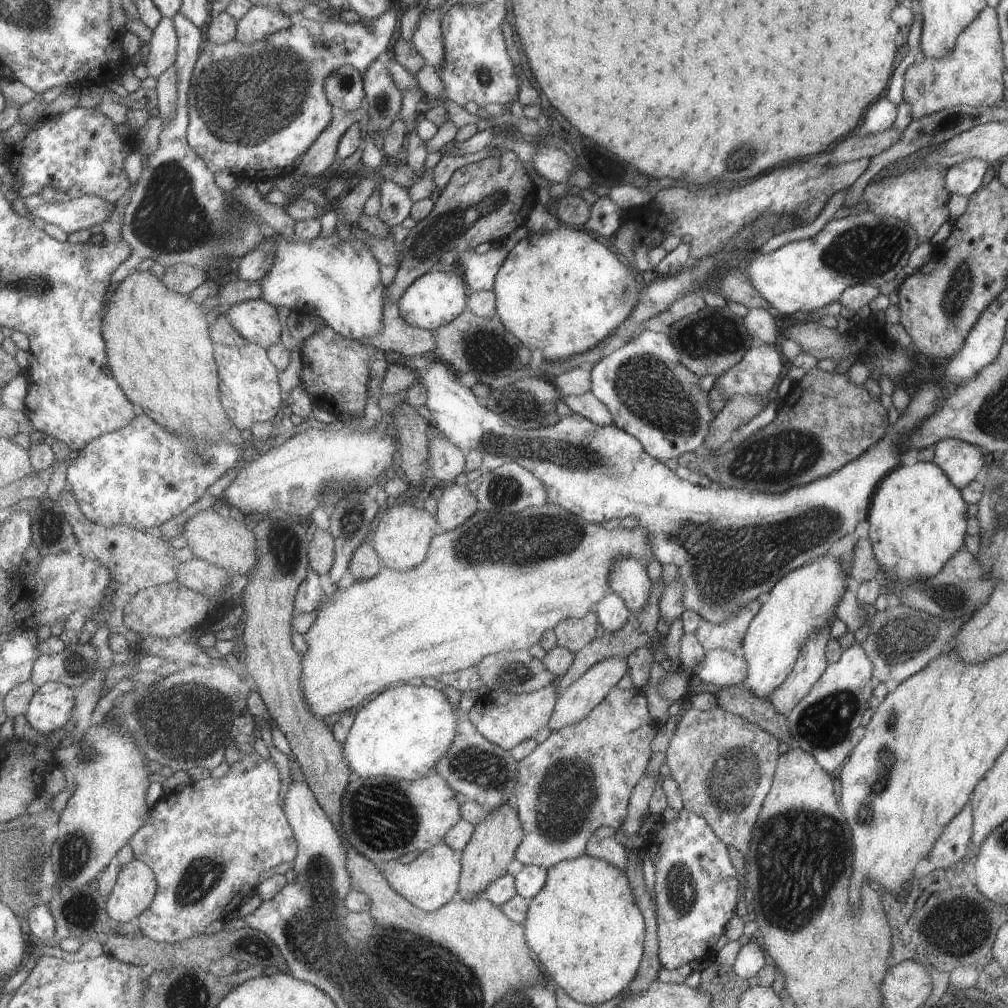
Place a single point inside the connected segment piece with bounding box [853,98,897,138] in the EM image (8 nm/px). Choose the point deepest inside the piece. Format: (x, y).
(880, 116)

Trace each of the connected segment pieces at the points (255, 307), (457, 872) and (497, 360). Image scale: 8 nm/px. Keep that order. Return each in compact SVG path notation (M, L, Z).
M249 300L229 308L227 316L231 324L241 332L241 336L251 344L261 344L265 348L283 342L279 308L267 300Z
M443 844L443 846L429 848L411 864L403 864L399 860L385 862L381 866L381 870L383 870L385 878L391 882L391 886L395 886L395 890L399 894L403 894L411 904L415 904L419 910L437 912L439 908L447 906L449 902L453 902L457 898L459 880L461 880L461 856L463 856L463 852L453 850L451 846Z
M463 312L455 322L435 330L435 338L437 348L431 358L445 362L459 376L473 374L481 384L491 384L495 378L511 376L531 364L531 350L499 318L487 320L473 312Z

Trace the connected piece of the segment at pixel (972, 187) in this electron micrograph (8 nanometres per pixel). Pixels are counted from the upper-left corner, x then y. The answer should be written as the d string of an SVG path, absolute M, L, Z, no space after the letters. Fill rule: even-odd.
M969 158L965 162L959 162L951 166L945 174L945 188L951 190L951 194L975 194L977 188L981 188L983 172L987 170L985 160Z

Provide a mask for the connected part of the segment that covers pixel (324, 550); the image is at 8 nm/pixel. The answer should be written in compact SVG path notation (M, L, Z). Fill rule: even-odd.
M319 530L315 532L315 538L309 542L309 568L313 572L319 572L327 580L331 578L331 570L335 566L337 558L337 538L331 530Z

